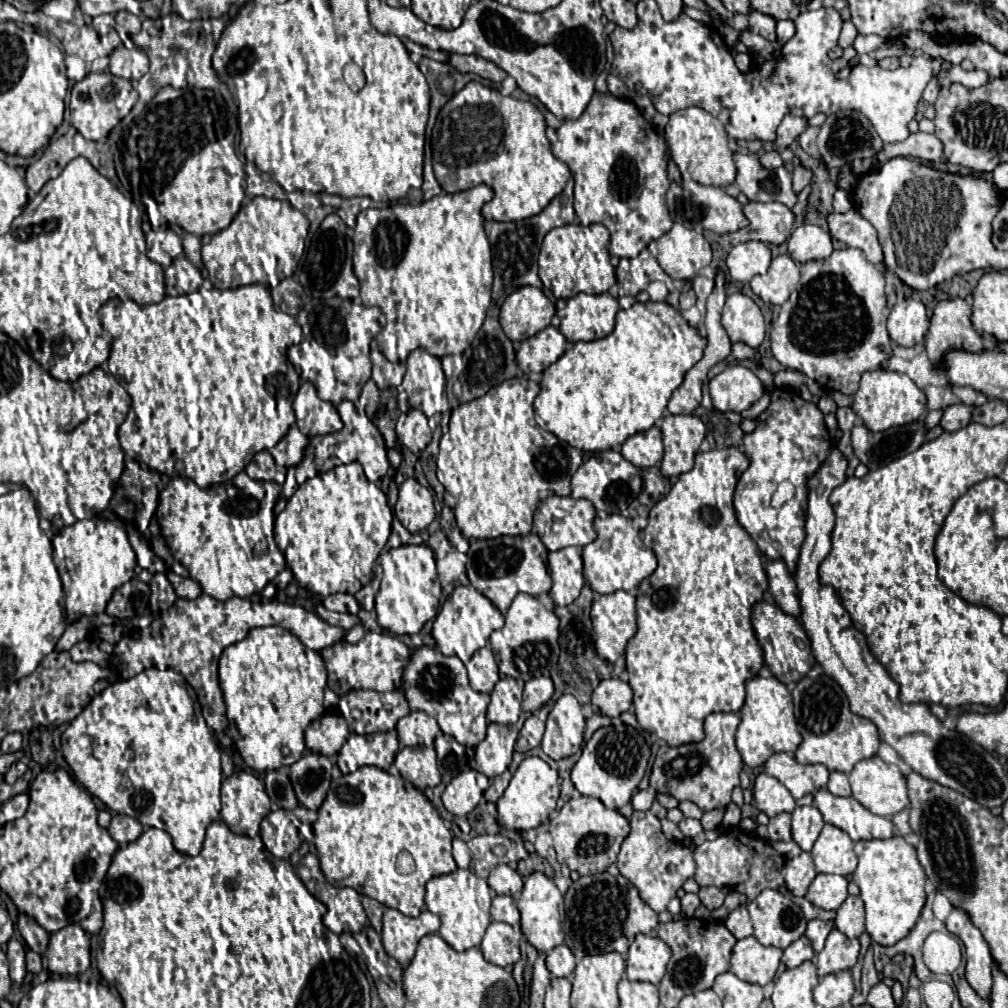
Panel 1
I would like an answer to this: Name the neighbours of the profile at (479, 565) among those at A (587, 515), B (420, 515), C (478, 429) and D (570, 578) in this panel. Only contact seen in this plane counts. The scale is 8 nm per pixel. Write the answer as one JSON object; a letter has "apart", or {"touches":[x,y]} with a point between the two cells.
{"A":{"touches":[540,540]},"B":"apart","C":{"touches":[500,536]},"D":{"touches":[549,573]}}

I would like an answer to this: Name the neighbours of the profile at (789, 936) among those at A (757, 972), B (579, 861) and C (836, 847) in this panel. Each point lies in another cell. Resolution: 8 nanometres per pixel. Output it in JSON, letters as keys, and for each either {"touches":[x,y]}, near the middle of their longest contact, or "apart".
{"A":{"touches":[766,945]},"B":"apart","C":"apart"}

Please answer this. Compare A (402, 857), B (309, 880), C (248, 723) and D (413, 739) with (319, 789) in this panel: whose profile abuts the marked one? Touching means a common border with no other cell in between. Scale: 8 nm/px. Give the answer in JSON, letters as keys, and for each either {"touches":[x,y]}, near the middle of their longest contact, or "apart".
{"A":{"touches":[325,796]},"B":"apart","C":{"touches":[298,759]},"D":"apart"}

